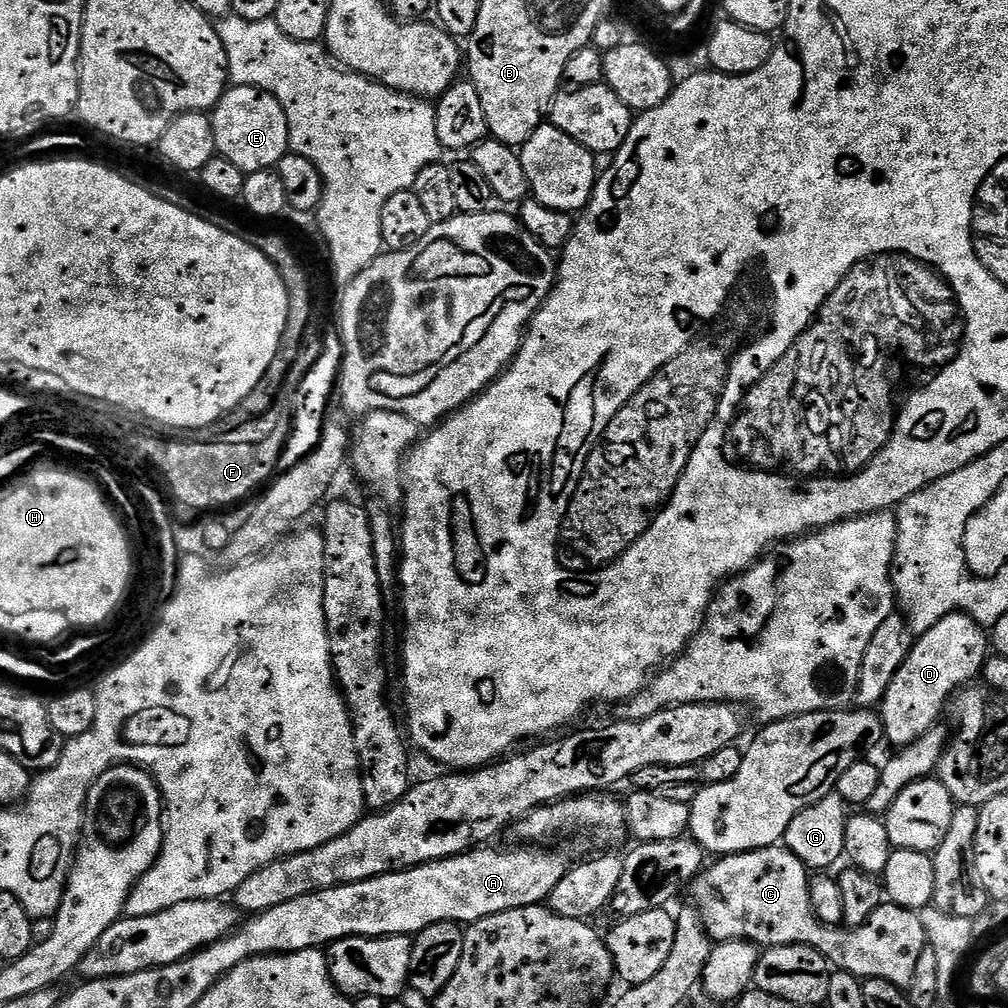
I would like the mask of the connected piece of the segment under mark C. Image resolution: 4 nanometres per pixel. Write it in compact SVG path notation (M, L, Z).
M775 846L770 848L755 849L753 852L738 853L736 855L722 856L715 861L717 864L707 869L703 874L696 877L690 885L690 896L694 901L695 907L700 913L700 917L704 919L704 923L708 929L708 935L712 937L713 941L723 942L726 940L749 940L752 944L759 946L761 949L767 950L769 948L781 948L782 946L790 946L791 944L805 944L811 948L816 948L825 958L828 959L829 965L833 969L849 972L855 976L860 977L861 981L869 980L870 978L882 978L886 982L894 982L894 986L908 989L912 984L914 978L914 970L918 970L918 958L922 958L922 950L928 947L928 939L926 938L926 930L922 926L919 915L911 908L903 908L891 902L885 902L880 905L878 910L874 910L874 914L870 914L870 918L862 926L857 928L849 928L847 926L837 926L835 924L824 924L814 914L812 903L810 902L810 890L808 889L810 883L810 870L806 867L800 859L798 859L789 848L783 846Z

